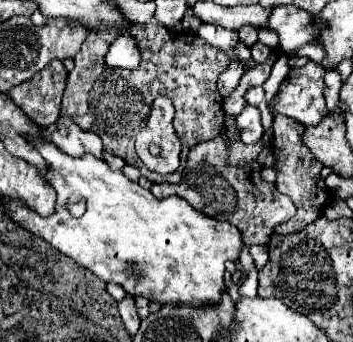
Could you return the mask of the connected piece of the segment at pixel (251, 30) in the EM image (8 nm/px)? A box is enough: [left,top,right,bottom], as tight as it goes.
[238,26,258,47]

